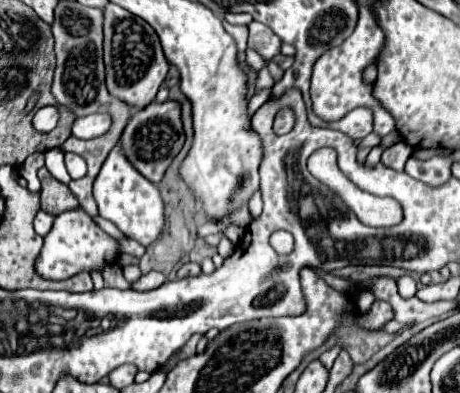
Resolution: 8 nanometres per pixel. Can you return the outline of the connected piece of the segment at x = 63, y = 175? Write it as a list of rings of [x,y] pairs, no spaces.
[[[59,148],[51,150],[49,154],[45,154],[45,168],[63,184],[69,184],[71,182],[71,176],[65,168],[65,160],[63,160],[63,152]]]

